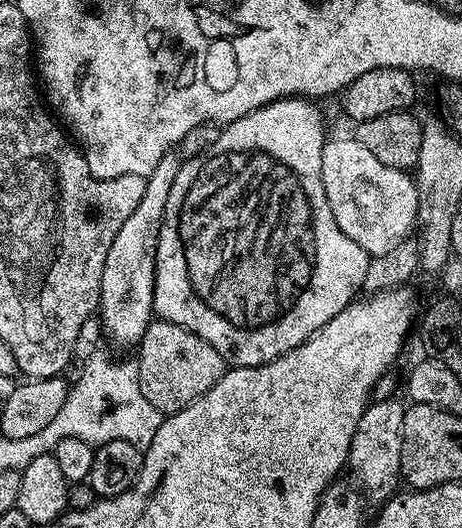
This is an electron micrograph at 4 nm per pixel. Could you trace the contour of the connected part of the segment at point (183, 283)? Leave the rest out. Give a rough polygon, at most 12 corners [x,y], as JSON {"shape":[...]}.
{"shape":[[279,98],[180,165],[155,314],[264,366],[363,290]]}

